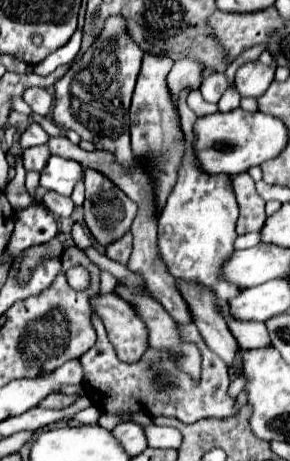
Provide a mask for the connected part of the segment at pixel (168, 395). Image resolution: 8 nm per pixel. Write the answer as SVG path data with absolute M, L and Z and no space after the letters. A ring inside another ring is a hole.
M93 315L93 327L97 331L97 343L93 349L89 349L89 353L85 353L79 361L81 361L81 367L83 367L83 389L85 389L85 395L91 397L93 405L97 405L101 411L105 413L115 413L115 415L121 415L123 421L129 421L131 415L135 413L145 413L149 417L157 417L157 415L167 415L167 417L177 417L179 421L183 423L191 423L191 421L197 421L197 419L203 419L203 417L231 417L235 415L235 399L231 399L227 395L227 387L229 387L229 369L225 365L225 361L221 357L217 357L203 341L201 333L197 331L197 327L193 323L177 323L177 331L179 331L179 337L181 341L189 341L193 345L199 347L201 355L203 355L203 361L201 361L201 377L197 381L193 381L191 375L183 373L177 363L173 363L173 353L171 351L157 351L157 349L147 349L145 357L137 363L123 363L119 361L117 353L115 353L115 347L111 345L111 341L107 339L107 333L105 333L105 327L101 323L101 319L97 315Z

